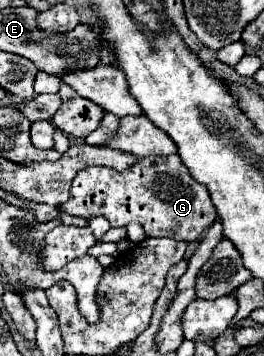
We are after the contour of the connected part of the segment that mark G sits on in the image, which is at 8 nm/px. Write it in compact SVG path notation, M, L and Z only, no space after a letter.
M177 154L137 158L137 162L123 172L109 166L87 166L73 178L69 200L61 210L85 220L105 216L111 226L139 222L147 236L163 236L183 242L197 240L217 218L207 188L187 172Z

